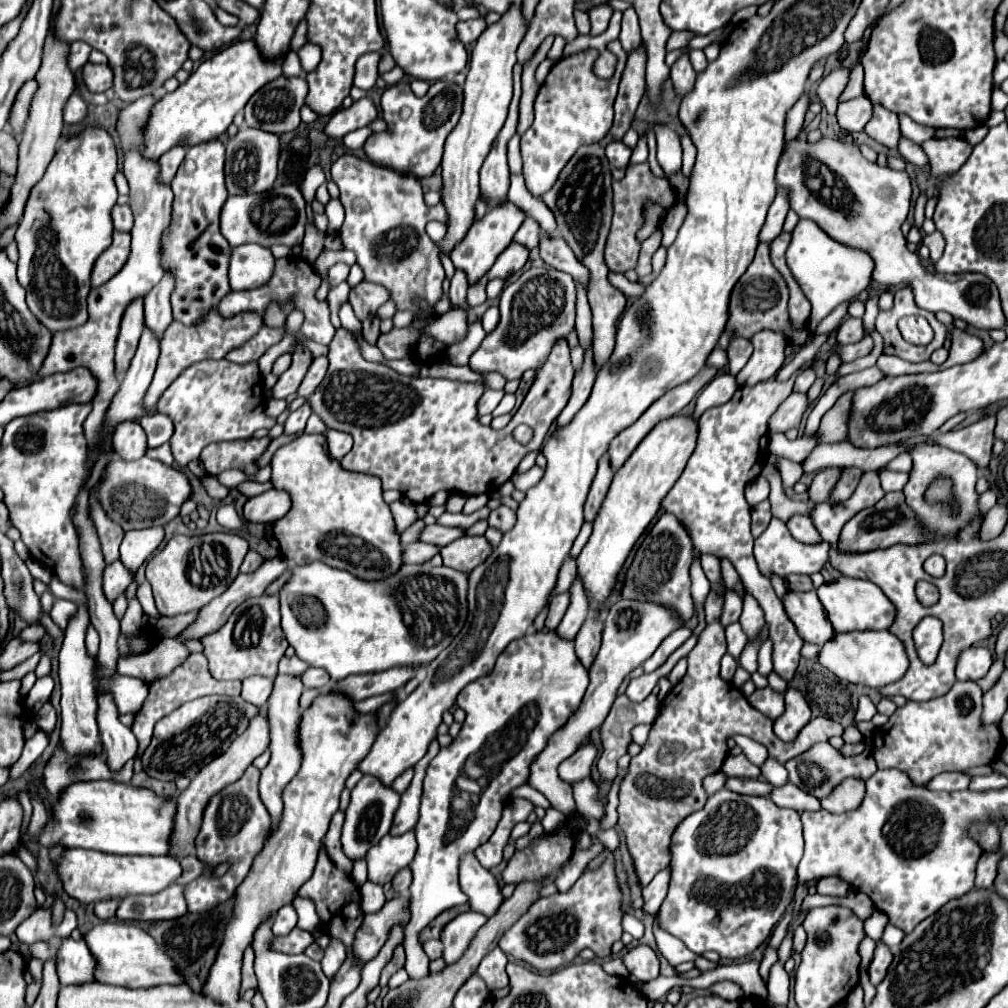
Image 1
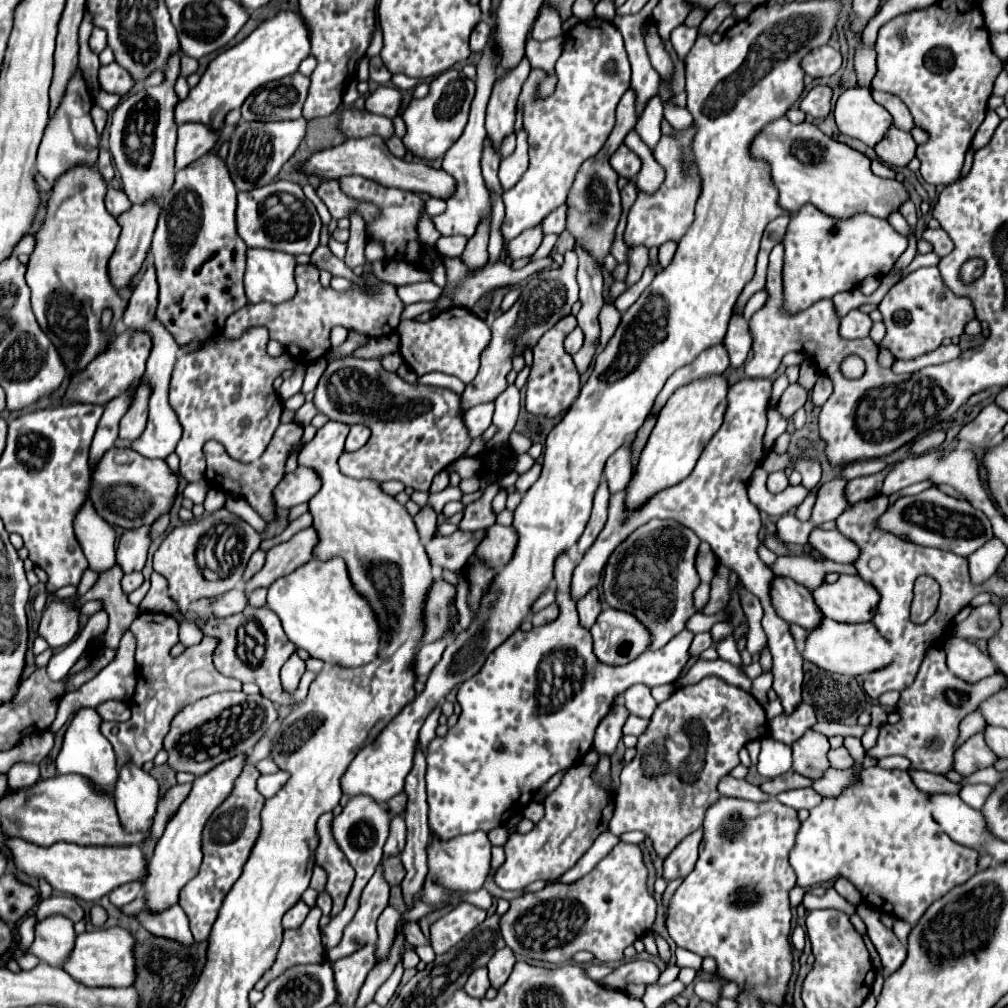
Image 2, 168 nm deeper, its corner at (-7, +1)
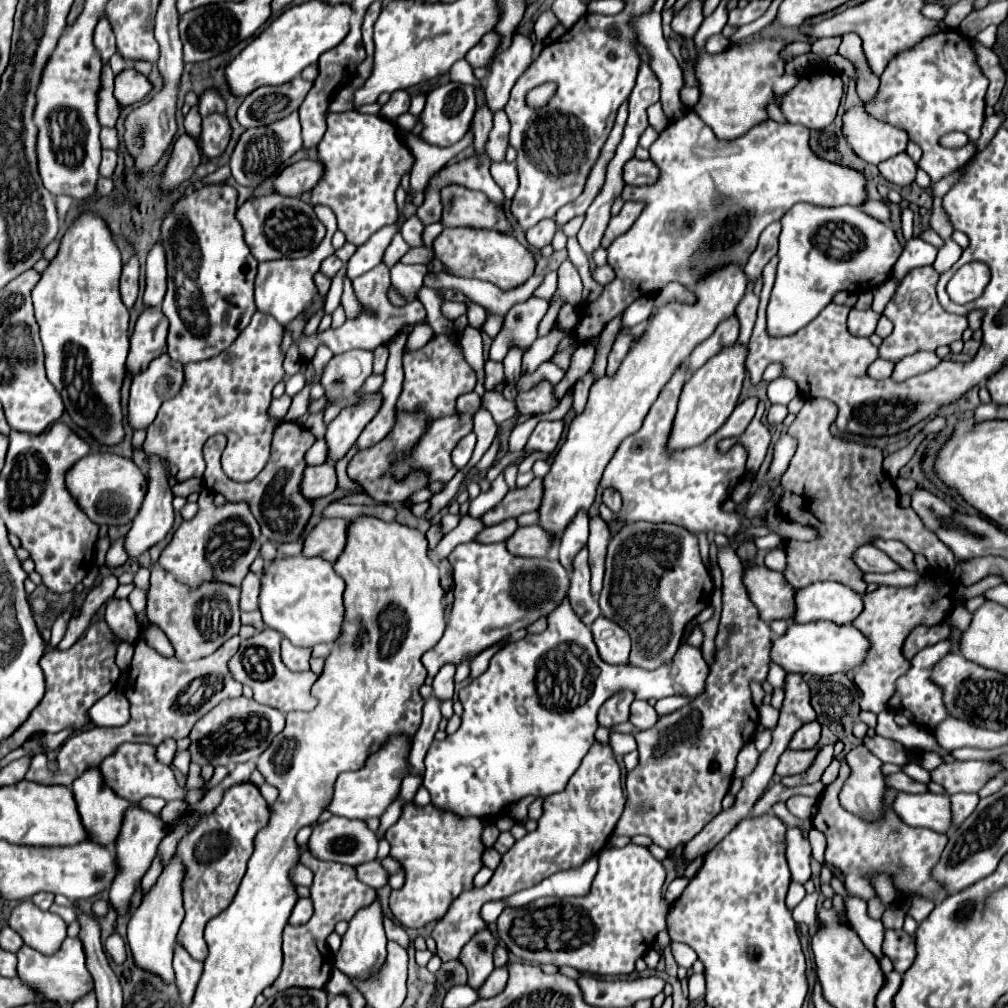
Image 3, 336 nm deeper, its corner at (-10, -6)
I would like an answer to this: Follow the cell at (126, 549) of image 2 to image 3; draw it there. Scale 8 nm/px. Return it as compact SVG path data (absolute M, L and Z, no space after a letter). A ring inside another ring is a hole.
M147 456L151 470L149 470L149 488L147 488L147 496L143 500L143 508L139 508L139 516L135 516L133 520L133 528L127 534L125 540L125 550L131 558L137 558L139 554L143 554L145 550L149 550L155 542L163 540L165 534L171 530L173 526L173 494L171 488L167 484L167 464L163 460L157 460L157 456Z

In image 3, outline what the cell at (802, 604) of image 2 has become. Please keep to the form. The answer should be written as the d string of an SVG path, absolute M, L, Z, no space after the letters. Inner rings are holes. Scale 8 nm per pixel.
M747 564L743 570L743 584L751 602L759 610L759 618L765 622L785 618L793 620L795 590L789 586L781 572L769 570L767 566Z

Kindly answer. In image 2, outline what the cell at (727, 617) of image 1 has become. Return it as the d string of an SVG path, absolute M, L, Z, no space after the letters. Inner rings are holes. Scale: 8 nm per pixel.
M632 685L632 689L628 689L624 693L624 701L626 701L626 709L632 715L646 717L646 719L650 719L654 709L658 707L654 697L650 695L650 687L646 687L646 685Z

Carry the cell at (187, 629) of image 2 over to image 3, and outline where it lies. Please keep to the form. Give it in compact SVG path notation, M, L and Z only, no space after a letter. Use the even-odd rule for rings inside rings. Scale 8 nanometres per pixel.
M155 566L145 614L157 624L175 648L175 658L183 664L213 654L223 642L239 634L239 586L223 582L203 582L199 588L187 588L173 580L169 572Z

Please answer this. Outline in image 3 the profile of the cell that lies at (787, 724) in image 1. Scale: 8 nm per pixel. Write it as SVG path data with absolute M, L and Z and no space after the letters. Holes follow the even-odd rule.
M809 722L795 732L793 740L789 742L789 748L791 750L811 750L811 748L817 746L819 738L821 738L821 724Z

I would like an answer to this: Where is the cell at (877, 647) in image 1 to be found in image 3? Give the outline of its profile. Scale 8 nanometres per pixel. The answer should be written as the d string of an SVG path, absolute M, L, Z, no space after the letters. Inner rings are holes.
M813 620L807 624L789 624L783 636L771 642L771 660L779 664L785 672L829 676L845 668L855 670L867 656L869 640L851 624L839 626L829 620Z

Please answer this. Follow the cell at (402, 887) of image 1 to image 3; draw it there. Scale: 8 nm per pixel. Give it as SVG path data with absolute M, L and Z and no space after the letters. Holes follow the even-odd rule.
M367 862L367 864L359 864L359 868L355 868L359 880L371 888L381 888L387 884L387 872L381 868L381 862Z

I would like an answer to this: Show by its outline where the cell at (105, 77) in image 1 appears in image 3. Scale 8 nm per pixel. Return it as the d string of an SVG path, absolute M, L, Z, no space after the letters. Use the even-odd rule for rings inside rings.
M135 68L123 70L115 76L115 98L121 106L131 106L135 102L141 102L149 92L153 84L149 76L143 76Z

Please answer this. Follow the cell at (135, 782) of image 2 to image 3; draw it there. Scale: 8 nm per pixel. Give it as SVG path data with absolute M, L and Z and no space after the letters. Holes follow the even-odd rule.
M131 808L127 812L121 834L115 844L117 860L119 860L119 876L115 876L115 884L111 884L111 888L109 888L109 902L119 916L125 916L131 912L131 896L135 894L135 888L139 886L141 878L149 870L149 866L155 858L157 846L165 838L165 834L167 834L167 826L161 822L159 816L155 816L143 808Z

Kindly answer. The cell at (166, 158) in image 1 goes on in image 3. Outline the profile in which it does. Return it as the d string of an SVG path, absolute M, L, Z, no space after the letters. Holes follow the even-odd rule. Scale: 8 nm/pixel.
M209 114L203 118L201 132L201 148L209 158L217 158L223 154L227 142L231 138L231 124L227 114Z

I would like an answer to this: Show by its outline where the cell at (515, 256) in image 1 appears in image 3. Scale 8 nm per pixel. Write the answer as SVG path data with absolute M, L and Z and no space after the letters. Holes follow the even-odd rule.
M553 218L551 220L541 220L539 224L535 224L535 228L527 230L527 242L535 248L543 248L543 246L551 244L555 230L557 230L557 224L555 224Z

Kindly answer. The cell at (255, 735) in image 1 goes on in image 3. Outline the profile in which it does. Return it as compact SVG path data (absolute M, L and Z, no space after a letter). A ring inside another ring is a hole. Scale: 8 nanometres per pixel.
M173 858L163 870L163 874L159 876L157 884L141 900L141 906L133 910L127 924L127 942L129 942L129 950L133 954L135 964L143 968L145 972L161 976L165 984L171 984L175 980L171 960L175 950L175 936L179 932L179 924L185 914L183 898L181 898L181 882L183 882L183 864L177 858Z

